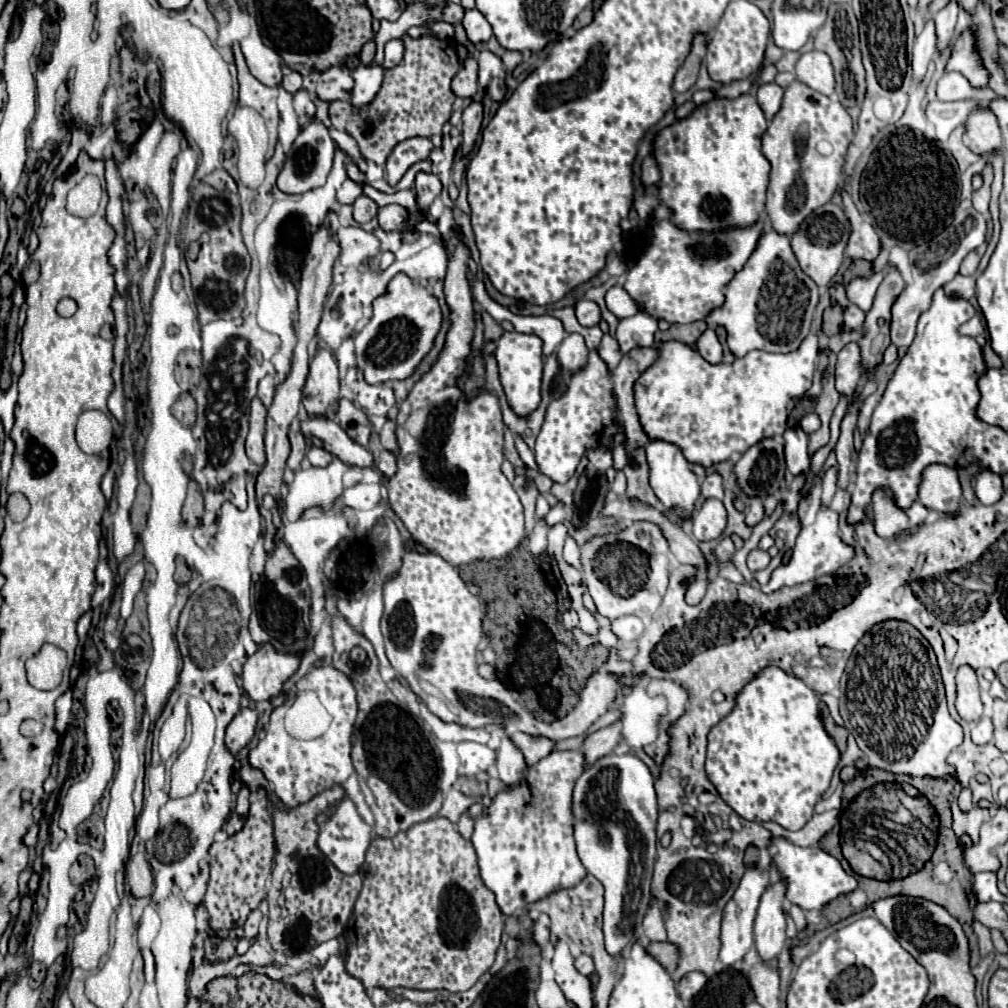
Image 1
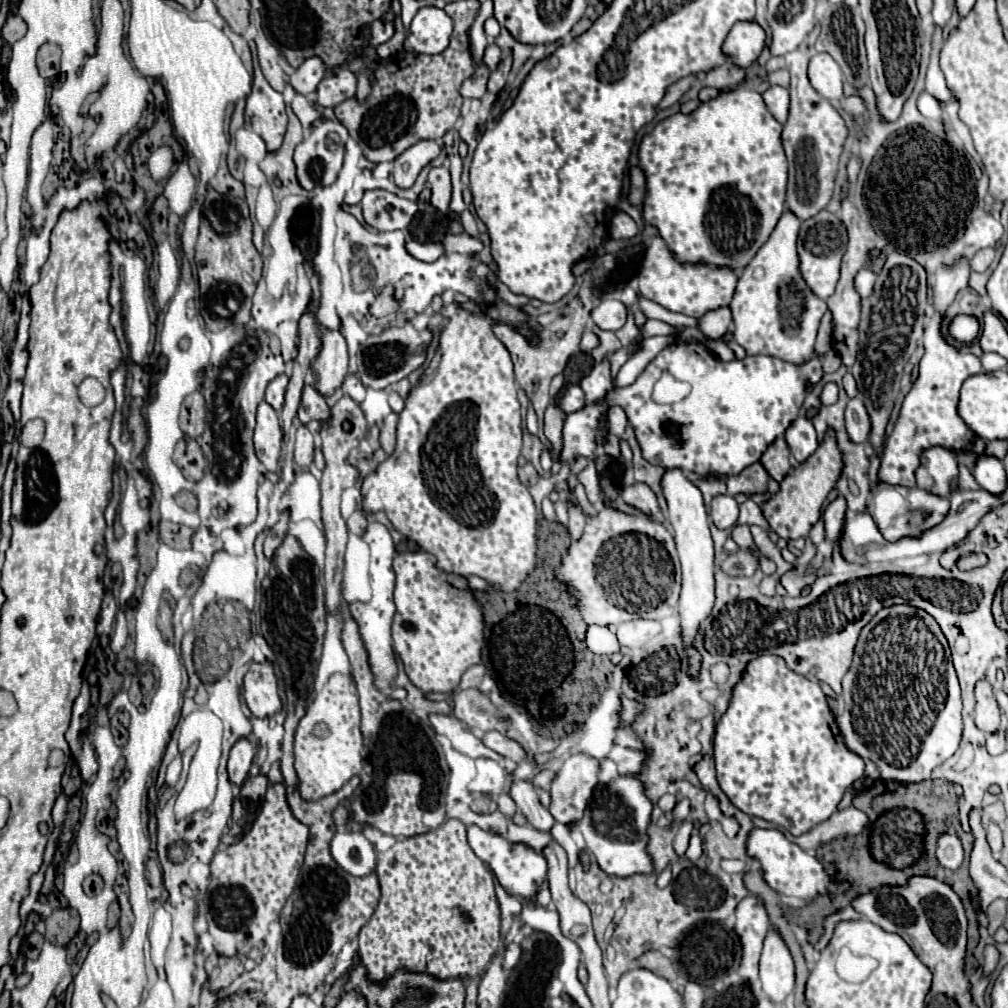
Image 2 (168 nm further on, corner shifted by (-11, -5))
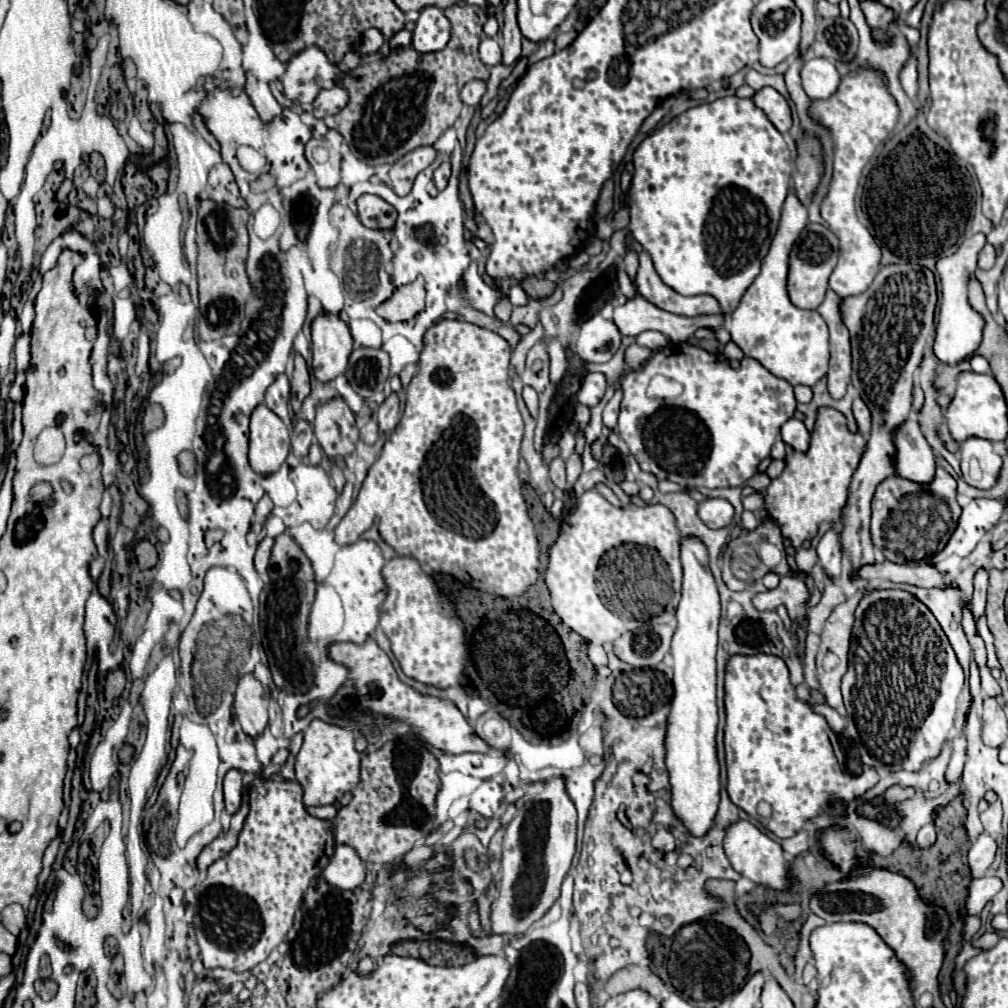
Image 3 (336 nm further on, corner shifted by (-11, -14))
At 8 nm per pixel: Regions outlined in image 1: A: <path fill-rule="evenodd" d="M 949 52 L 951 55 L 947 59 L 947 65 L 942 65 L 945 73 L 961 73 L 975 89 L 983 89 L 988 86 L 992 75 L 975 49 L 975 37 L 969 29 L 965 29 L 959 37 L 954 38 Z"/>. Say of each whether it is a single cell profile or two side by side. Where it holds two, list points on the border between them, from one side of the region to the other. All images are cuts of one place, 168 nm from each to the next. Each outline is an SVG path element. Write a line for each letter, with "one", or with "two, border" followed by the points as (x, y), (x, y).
A: one

